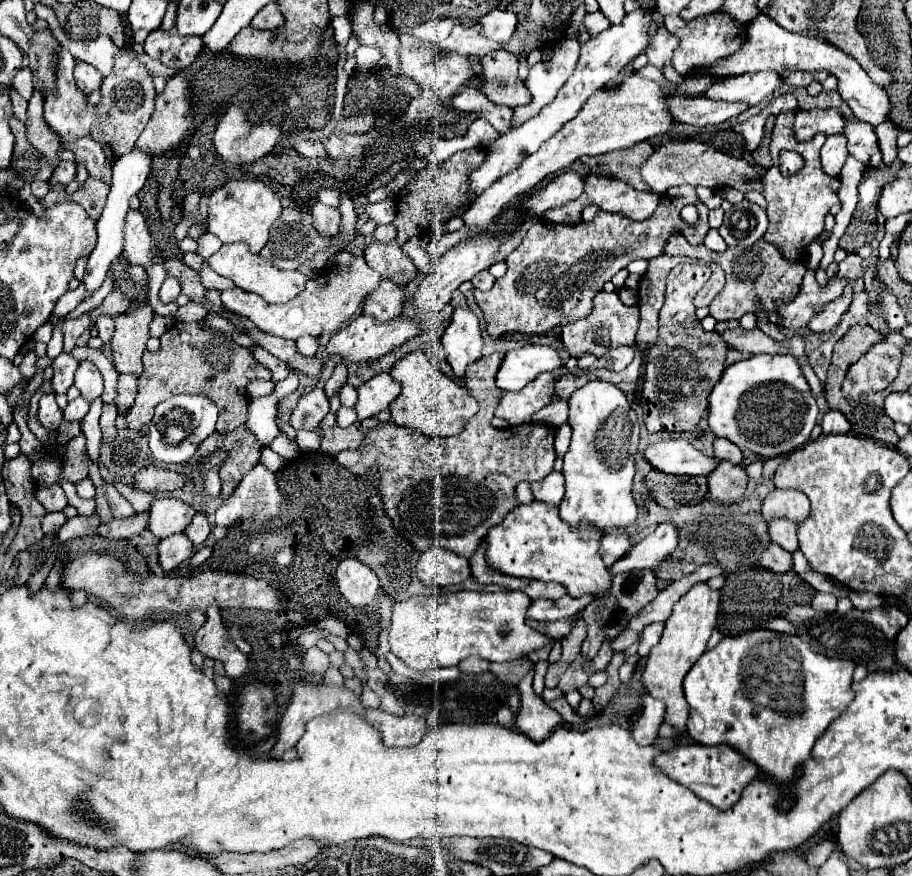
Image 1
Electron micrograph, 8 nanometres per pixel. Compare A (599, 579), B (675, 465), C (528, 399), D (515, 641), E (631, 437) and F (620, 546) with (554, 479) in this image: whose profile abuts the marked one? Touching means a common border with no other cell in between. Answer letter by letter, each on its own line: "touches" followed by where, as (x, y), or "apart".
A: touches (545, 502)
B: apart
C: apart
D: apart
E: touches (564, 486)
F: apart

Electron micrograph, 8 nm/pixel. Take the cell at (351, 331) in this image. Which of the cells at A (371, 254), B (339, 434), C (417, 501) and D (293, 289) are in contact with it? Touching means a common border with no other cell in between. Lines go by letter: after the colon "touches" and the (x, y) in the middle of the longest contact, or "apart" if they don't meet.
A: apart
B: apart
C: apart
D: apart

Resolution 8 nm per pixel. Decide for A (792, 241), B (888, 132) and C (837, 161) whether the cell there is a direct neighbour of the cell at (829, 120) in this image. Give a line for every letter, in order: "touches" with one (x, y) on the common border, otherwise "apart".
A: touches (807, 139)
B: apart
C: touches (835, 134)

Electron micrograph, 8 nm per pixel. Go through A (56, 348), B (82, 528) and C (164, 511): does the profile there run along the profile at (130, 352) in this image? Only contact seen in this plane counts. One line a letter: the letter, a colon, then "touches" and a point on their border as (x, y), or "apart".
A: apart
B: apart
C: apart

